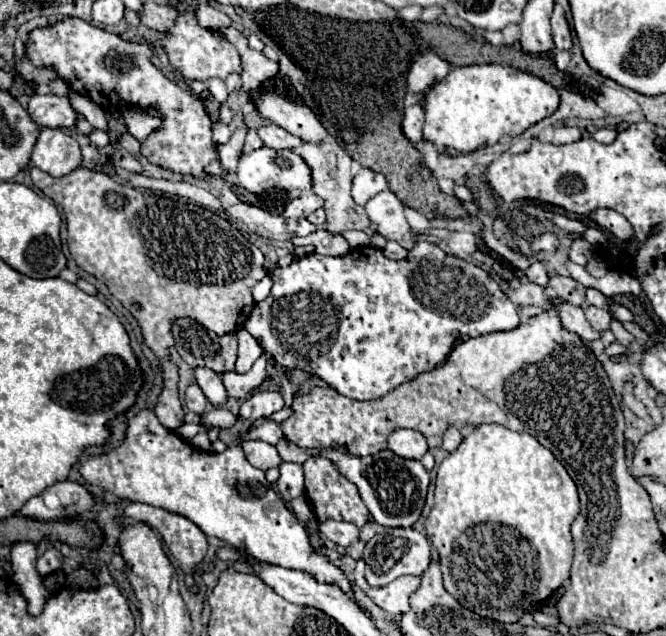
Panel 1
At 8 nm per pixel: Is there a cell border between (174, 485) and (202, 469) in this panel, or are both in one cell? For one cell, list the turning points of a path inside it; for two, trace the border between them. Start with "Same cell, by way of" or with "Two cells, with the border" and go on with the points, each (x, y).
Same cell, by way of (190, 479)

